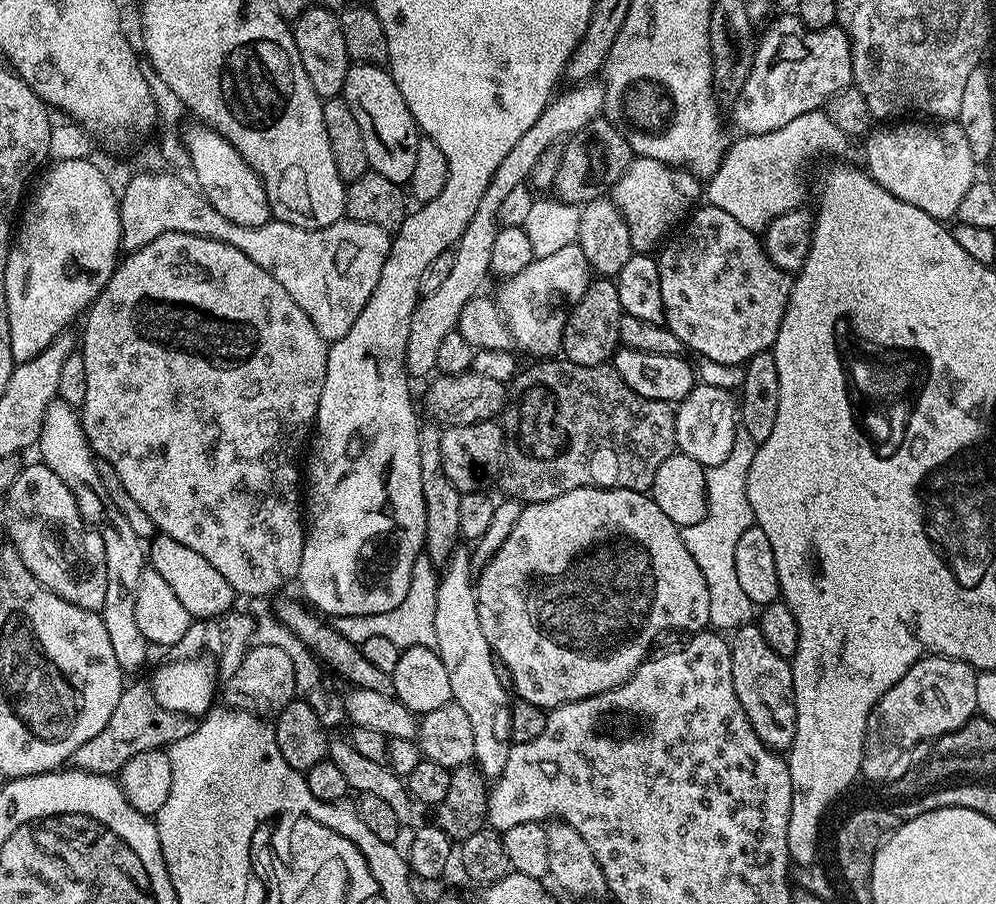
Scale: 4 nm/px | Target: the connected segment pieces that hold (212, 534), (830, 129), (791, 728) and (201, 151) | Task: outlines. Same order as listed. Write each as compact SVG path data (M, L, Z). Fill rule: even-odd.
M171 232L154 238L154 242L142 246L136 252L127 253L117 263L112 276L98 294L98 298L92 303L91 308L87 310L82 323L84 323L82 351L86 362L86 402L78 411L84 433L93 453L99 459L110 462L110 466L114 466L118 478L122 478L122 486L126 486L126 490L132 495L134 502L138 502L138 506L142 506L142 510L146 510L146 514L150 514L150 522L154 522L157 533L174 538L174 542L182 542L182 546L190 546L190 550L202 554L202 558L206 558L206 562L210 562L210 566L214 566L214 570L218 570L218 574L222 574L222 578L226 578L226 582L230 582L232 589L241 597L268 596L271 592L278 591L283 584L288 584L291 580L293 583L300 574L302 546L304 545L306 531L306 524L302 519L302 464L301 461L299 464L296 459L300 456L300 447L304 444L304 435L310 432L316 419L318 402L326 378L326 362L328 361L329 349L329 345L322 338L322 334L318 334L318 330L314 330L314 322L310 322L310 318L306 318L306 310L302 310L302 306L298 306L298 302L294 302L294 298L290 298L290 294L286 294L282 282L274 282L271 274L262 270L262 266L258 266L258 262L250 262L250 258L246 254L242 254L242 250L234 250L234 246L230 246L226 242L218 242L214 238L202 238L198 234L186 234L185 232Z
M821 110L802 114L794 118L794 122L786 122L776 130L770 130L761 136L741 135L740 156L732 160L732 168L722 166L711 176L706 184L706 192L710 195L710 202L718 210L726 210L730 218L738 218L742 226L753 230L763 230L774 218L778 218L787 212L795 212L797 208L805 203L804 201L804 163L820 156L825 152L828 156L840 156L847 150L850 144L850 137L842 134L834 122L830 122L827 111Z
M752 622L743 624L730 636L730 674L734 678L734 694L742 702L750 726L767 748L781 754L787 753L796 733L796 699L792 665L785 657L770 650L770 642L762 630Z
M199 122L193 125L188 136L186 132L186 160L189 165L192 163L199 191L212 203L214 210L218 210L218 214L222 214L230 222L251 228L267 224L270 219L268 199L258 174L240 157L238 150L234 150L234 146L226 142L224 136Z

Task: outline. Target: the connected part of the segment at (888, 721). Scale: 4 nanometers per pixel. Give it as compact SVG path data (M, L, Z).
M923 656L872 708L864 735L864 757L860 763L863 779L893 782L906 769L904 759L920 740L935 741L937 737L956 731L977 715L977 669L949 656Z

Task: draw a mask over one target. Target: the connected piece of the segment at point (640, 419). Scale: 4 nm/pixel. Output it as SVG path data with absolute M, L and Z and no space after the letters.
M548 358L543 362L536 362L533 368L517 371L515 380L511 381L508 402L502 413L502 427L506 437L504 455L502 457L502 471L498 481L505 488L511 499L523 502L525 505L546 502L550 498L558 498L570 490L579 488L625 488L635 492L647 493L654 482L654 474L658 474L658 466L666 462L676 451L676 409L665 400L654 398L642 398L642 394L634 394L626 382L618 374L618 370L611 363L599 364L598 366L578 366L574 362L563 358Z

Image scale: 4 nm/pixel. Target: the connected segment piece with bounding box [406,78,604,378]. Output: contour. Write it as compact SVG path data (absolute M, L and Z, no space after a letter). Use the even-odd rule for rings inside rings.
M589 78L583 82L571 85L569 92L561 91L538 114L538 122L518 138L514 150L502 158L498 170L494 170L494 178L490 178L490 186L486 186L486 194L482 194L482 202L478 202L478 210L474 210L474 218L470 218L470 226L462 234L452 252L452 265L450 274L442 281L438 290L421 295L414 314L410 318L410 338L408 339L408 365L409 377L424 376L436 367L438 358L438 345L446 338L446 334L456 331L458 314L462 306L470 302L470 298L481 295L484 279L492 272L492 251L494 238L498 231L498 210L502 201L514 186L525 183L529 179L534 162L541 157L548 147L567 141L568 137L582 131L591 120L597 119L604 110L604 85L599 79Z

